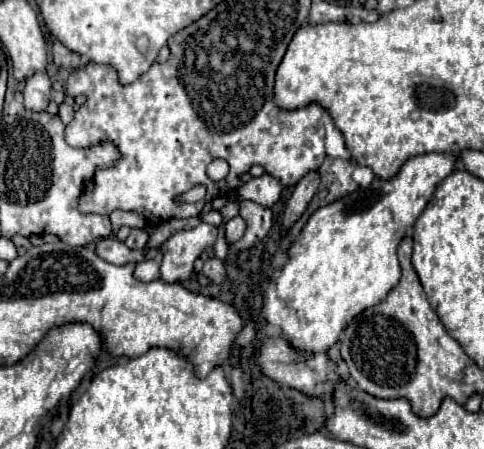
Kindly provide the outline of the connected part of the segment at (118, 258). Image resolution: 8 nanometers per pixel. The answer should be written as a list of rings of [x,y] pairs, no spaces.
[[[103,238],[99,242],[95,242],[95,254],[111,264],[129,264],[129,262],[143,262],[145,254],[137,252],[137,250],[129,250],[123,242],[119,242],[117,238]]]

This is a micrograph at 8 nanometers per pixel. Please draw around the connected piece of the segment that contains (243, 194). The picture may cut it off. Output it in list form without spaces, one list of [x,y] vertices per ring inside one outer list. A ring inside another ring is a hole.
[[[263,174],[259,178],[245,182],[231,198],[233,200],[253,200],[261,206],[271,208],[279,200],[279,196],[281,196],[281,184],[273,176]]]

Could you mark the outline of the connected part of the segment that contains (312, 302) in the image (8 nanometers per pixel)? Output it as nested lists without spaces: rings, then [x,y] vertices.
[[[419,154],[407,160],[397,176],[389,180],[373,180],[371,186],[359,188],[357,192],[315,210],[307,220],[301,238],[289,248],[287,264],[263,284],[263,292],[267,296],[263,312],[267,322],[279,326],[295,348],[307,352],[323,352],[331,348],[351,318],[355,318],[367,306],[383,302],[387,294],[397,286],[401,278],[397,246],[405,238],[407,224],[413,224],[419,218],[437,184],[457,170],[457,162],[459,158],[453,154]]]

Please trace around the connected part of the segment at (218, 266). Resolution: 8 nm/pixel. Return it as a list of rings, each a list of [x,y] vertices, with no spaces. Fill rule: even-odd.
[[[219,258],[205,260],[205,266],[203,266],[201,274],[205,274],[213,284],[227,282],[227,270],[225,270],[225,266],[223,266],[223,262]]]

